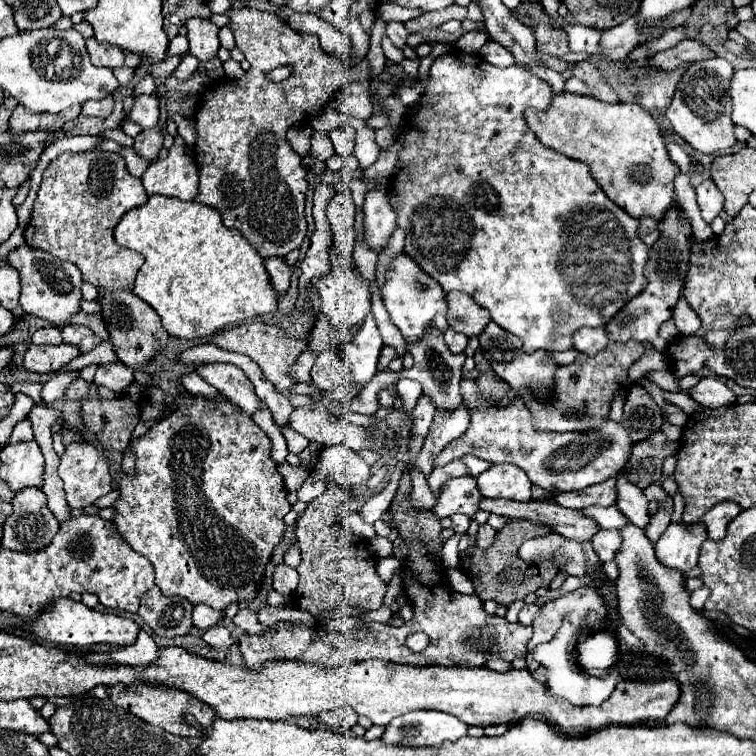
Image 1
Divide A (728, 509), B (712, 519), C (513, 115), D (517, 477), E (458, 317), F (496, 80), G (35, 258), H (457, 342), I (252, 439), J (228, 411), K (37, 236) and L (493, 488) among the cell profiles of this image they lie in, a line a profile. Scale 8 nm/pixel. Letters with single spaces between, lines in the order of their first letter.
A B
C F
D L
E
G
H
I J
K

